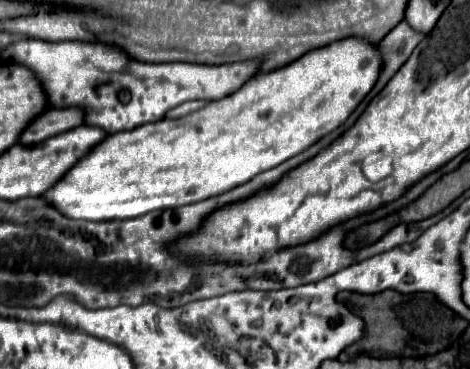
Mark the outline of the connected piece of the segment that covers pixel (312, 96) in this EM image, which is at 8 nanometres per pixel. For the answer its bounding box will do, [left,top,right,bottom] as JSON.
[43,40,381,220]

